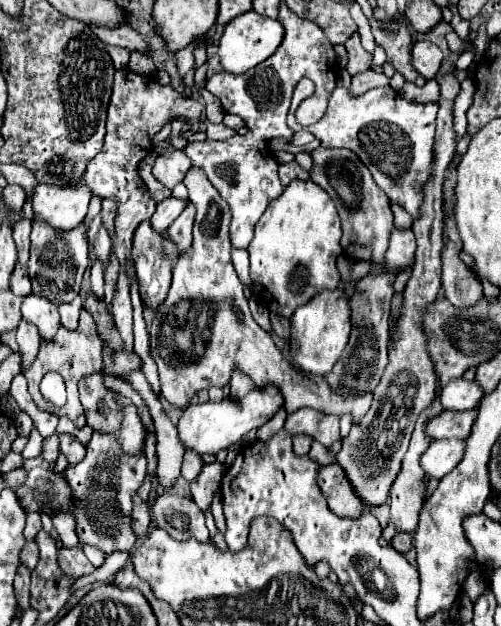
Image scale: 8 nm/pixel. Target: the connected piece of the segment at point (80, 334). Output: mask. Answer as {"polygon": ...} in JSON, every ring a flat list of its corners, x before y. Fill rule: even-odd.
{"polygon":[[82,311,80,313,80,325,76,331,68,331,64,327,60,327,56,331,56,335,50,339,50,341,42,341,40,343,40,351,36,355,36,359,32,361,32,365,28,369,22,371,22,375,26,377,28,381,28,391,34,399,34,403,42,409,42,411,48,411,48,413,54,413,58,417,68,417,72,419,78,427,84,427,86,425,86,419,84,419,84,411,80,407,80,399,78,399,78,381,84,377,84,375,90,375,90,373,100,373,104,371,102,367,102,345,100,345,100,337,96,333,96,323,92,319,92,315,88,311],[50,371,56,371,62,375,64,383,66,383,66,391,68,391,68,401,64,407,52,407,52,403,48,403,42,395,40,395,40,381,46,373]]}

